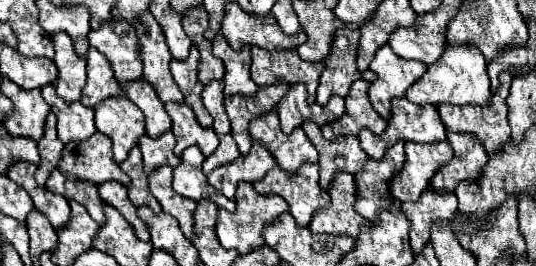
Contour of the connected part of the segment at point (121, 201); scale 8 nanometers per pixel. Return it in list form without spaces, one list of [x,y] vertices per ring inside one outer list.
[[[107,182],[107,184],[99,184],[97,190],[99,190],[99,196],[107,204],[111,204],[113,208],[117,208],[123,214],[123,218],[135,228],[139,240],[147,242],[151,238],[147,224],[143,224],[143,220],[137,216],[137,208],[131,204],[131,200],[127,196],[127,188],[123,184],[119,184],[119,182]]]

